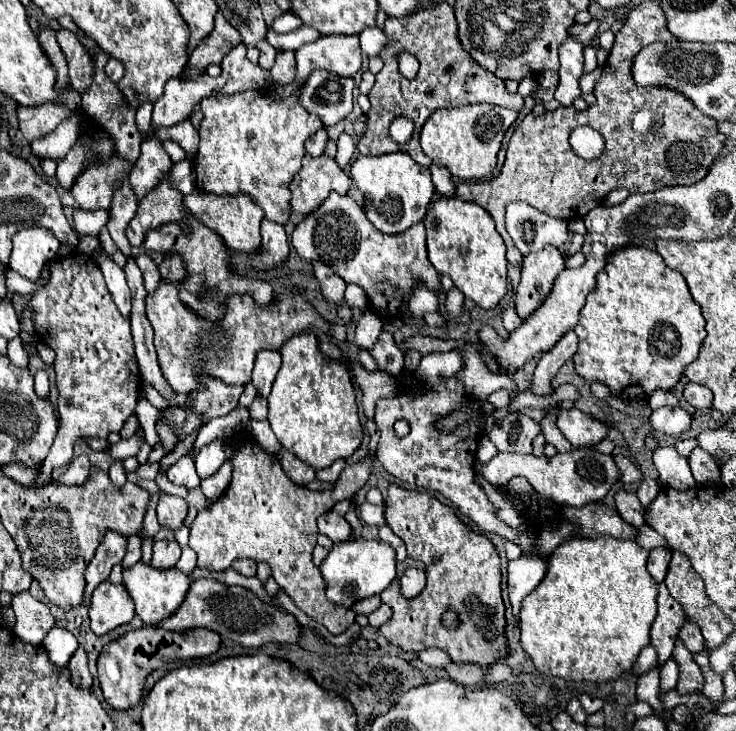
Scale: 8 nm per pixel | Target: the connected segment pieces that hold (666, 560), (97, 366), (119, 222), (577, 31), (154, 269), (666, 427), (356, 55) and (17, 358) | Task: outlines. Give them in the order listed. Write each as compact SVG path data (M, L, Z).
M656 547L656 549L650 551L648 571L650 571L650 575L652 575L658 583L664 581L666 571L668 571L668 565L670 565L670 559L672 559L672 551L666 549L666 547Z
M74 253L72 257L66 257L50 267L52 277L50 283L34 291L26 297L14 297L12 305L16 307L16 313L20 315L24 305L30 305L34 309L34 323L36 323L36 337L38 341L46 343L48 347L54 349L56 361L56 383L58 383L58 413L60 413L60 429L58 435L50 448L46 461L40 465L40 475L30 487L40 487L48 485L51 479L52 469L68 465L68 461L74 455L74 445L84 439L106 439L116 427L120 429L132 415L136 415L136 403L138 403L138 387L140 387L140 377L138 377L138 367L136 367L136 357L134 357L134 341L130 333L128 319L116 309L116 303L112 301L112 295L104 283L104 277L100 269L96 267L96 261L90 255L84 253Z
M124 181L124 187L116 191L114 201L112 201L112 207L110 207L112 219L108 223L108 231L110 231L112 239L114 239L114 243L118 245L118 249L126 255L126 259L132 257L132 245L128 243L128 239L124 235L124 227L134 217L136 205L138 203L136 203L136 197L134 197L134 191L130 189L128 181Z
M592 19L592 21L586 23L586 25L582 25L582 23L570 25L568 35L570 35L570 37L576 37L576 41L580 41L582 45L590 45L592 39L594 39L594 35L596 35L596 29L598 29L598 21Z
M140 253L136 255L136 265L140 267L142 275L144 275L144 283L146 283L146 291L152 293L158 283L160 283L160 273L158 273L158 265L146 255L146 253Z
M660 407L650 415L652 427L666 435L680 435L690 429L692 415L684 407Z
M324 35L324 37L318 37L314 43L302 45L296 51L296 57L298 57L298 73L296 73L294 81L298 81L298 83L306 81L308 75L316 69L326 69L326 71L342 75L342 77L354 77L362 67L358 35Z
M14 337L12 341L8 341L7 349L8 359L10 359L14 365L24 367L24 365L28 363L28 353L24 351L20 337Z

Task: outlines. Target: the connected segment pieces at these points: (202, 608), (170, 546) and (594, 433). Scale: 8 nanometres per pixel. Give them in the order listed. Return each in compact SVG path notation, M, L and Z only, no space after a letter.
M214 579L192 581L188 595L186 595L184 603L180 605L180 609L170 619L162 621L160 627L168 629L168 631L188 631L194 627L212 629L218 635L228 637L248 649L256 649L270 641L298 643L300 635L302 635L302 625L298 623L298 619L292 613L278 609L272 603L262 601L246 587L238 587L238 585L230 587L230 585L224 585Z
M154 541L154 553L150 565L156 569L176 567L180 559L180 547L176 541Z
M572 407L562 409L562 413L558 415L558 429L574 447L586 447L600 443L610 431L610 425Z

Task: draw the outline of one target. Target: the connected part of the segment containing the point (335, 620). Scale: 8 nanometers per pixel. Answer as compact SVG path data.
M240 433L240 447L228 459L232 463L232 481L224 495L210 507L200 511L190 527L190 547L198 555L198 567L208 571L226 571L238 559L266 561L272 567L276 583L308 617L326 627L332 635L344 633L356 613L332 605L324 595L324 581L318 567L312 563L312 549L316 545L316 519L330 511L336 501L350 499L360 489L368 475L372 455L366 463L348 465L334 487L328 491L310 491L296 485L284 471L276 455L264 451L250 433Z

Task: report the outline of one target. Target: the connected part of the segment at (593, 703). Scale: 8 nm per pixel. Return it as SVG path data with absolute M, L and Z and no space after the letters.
M578 695L578 699L580 699L582 707L586 709L586 713L594 713L594 711L598 711L598 709L602 707L602 699L598 699L598 697L590 697L590 695Z

